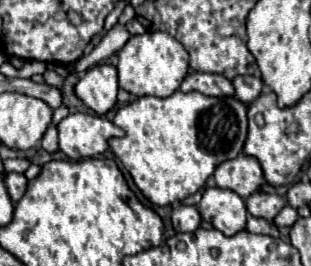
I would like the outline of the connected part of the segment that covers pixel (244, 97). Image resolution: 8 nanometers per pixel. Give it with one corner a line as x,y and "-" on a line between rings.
238,76
236,80
232,80
232,84
236,84
236,98
244,104
252,104
264,88
260,76

